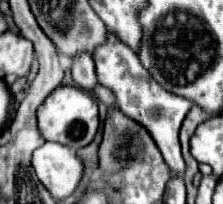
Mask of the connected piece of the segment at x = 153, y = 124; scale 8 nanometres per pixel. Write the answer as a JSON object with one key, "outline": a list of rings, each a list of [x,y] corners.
{"outline":[[[108,32],[106,40],[94,50],[94,62],[96,62],[98,82],[114,92],[116,104],[120,106],[120,110],[126,116],[130,116],[134,120],[140,120],[140,124],[148,128],[148,132],[152,134],[156,146],[160,148],[170,172],[176,174],[176,176],[184,176],[186,164],[184,164],[184,158],[182,158],[182,152],[180,152],[178,132],[180,132],[184,116],[190,112],[194,102],[188,100],[188,98],[176,96],[172,92],[166,92],[150,76],[150,72],[146,72],[146,68],[142,68],[136,52],[132,48],[128,48],[114,32]]]}

